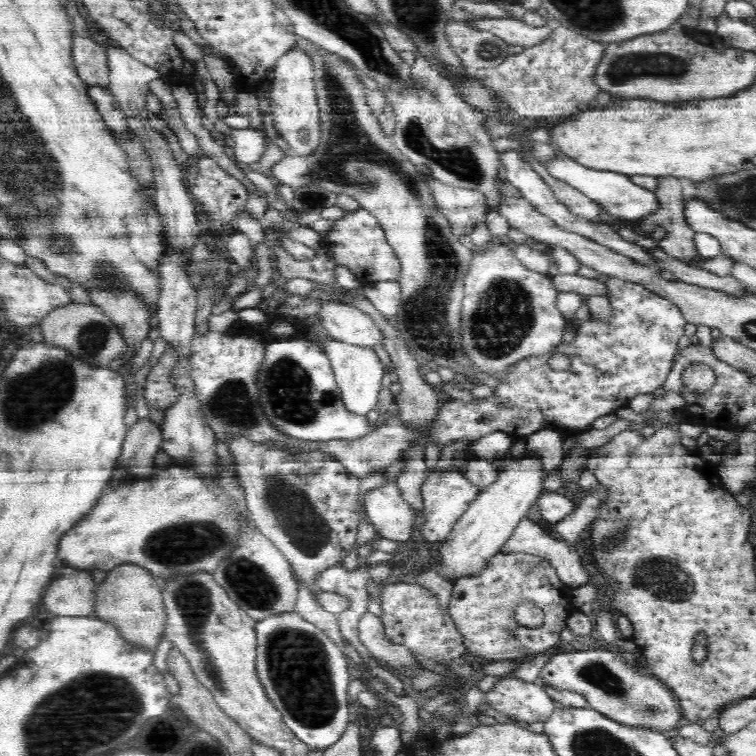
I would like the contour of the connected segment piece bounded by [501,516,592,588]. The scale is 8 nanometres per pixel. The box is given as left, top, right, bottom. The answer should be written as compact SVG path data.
M528 516L518 524L501 552L526 552L545 557L558 571L559 580L570 588L583 586L592 580L578 550L546 534L539 524L532 522Z

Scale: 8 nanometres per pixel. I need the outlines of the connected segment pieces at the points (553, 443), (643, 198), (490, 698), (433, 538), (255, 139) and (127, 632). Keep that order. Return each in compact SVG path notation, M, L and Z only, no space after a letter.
M550 429L539 430L530 434L525 443L531 454L541 462L541 469L545 472L545 476L552 476L564 456L560 434Z
M557 153L556 158L550 160L545 166L551 176L570 184L570 186L580 190L588 198L597 202L601 206L602 213L606 219L618 220L623 218L630 222L643 216L652 215L662 207L658 203L658 197L655 192L633 184L628 176L621 173L603 172L592 168L586 169L586 166L578 164L575 160L567 158L567 156L562 156L561 153Z
M502 677L485 693L485 700L494 710L508 716L511 722L546 722L558 706L539 682Z
M435 468L426 476L422 484L423 495L423 514L425 522L422 527L423 540L428 545L436 545L447 540L447 536L454 530L456 522L465 514L466 509L481 494L482 488L476 486L468 480L462 472L452 470L437 470Z
M247 127L242 130L232 130L227 148L230 155L244 164L251 165L258 162L264 154L266 135L261 130Z
M122 564L110 571L106 579L96 588L96 602L92 602L92 615L104 623L111 624L121 637L136 650L154 654L163 640L167 621L163 595L154 577L138 565Z

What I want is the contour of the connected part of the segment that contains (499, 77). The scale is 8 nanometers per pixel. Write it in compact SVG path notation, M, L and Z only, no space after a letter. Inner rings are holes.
M556 24L553 32L540 44L532 48L524 49L522 54L508 56L500 66L488 70L474 71L474 78L484 82L488 90L494 90L496 96L507 105L516 117L536 125L553 123L562 120L564 116L570 116L574 112L582 112L578 109L579 103L595 102L600 92L596 83L597 67L602 61L606 51L606 45L589 40L581 33L573 32L562 24Z

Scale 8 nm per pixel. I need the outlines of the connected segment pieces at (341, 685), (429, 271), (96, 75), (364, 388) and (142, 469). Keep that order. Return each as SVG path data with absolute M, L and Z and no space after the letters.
M296 611L284 615L272 615L268 619L257 621L255 635L257 638L257 673L266 695L273 701L278 711L282 712L286 726L303 743L306 743L312 752L314 750L325 751L328 746L340 740L350 720L347 693L350 682L348 675L350 659L324 632L313 623L306 621Z
M326 50L312 52L312 79L315 83L315 95L318 100L319 123L321 124L321 143L308 158L299 158L287 154L272 166L271 172L283 186L294 189L302 187L322 187L332 193L348 194L359 202L359 206L369 209L378 224L384 229L388 243L397 253L401 264L401 303L398 313L388 318L390 324L398 329L400 339L408 345L410 353L423 361L436 362L438 366L450 368L456 375L466 375L466 383L473 386L487 383L487 375L476 368L468 355L462 350L461 320L463 298L465 295L465 276L470 268L470 260L474 256L474 249L468 249L451 234L450 223L436 210L435 200L431 196L430 187L423 180L422 174L396 148L392 137L381 127L366 106L368 90L356 78L356 72L348 68L343 58L338 54Z
M89 38L73 39L73 64L78 77L90 87L109 88L107 48Z
M330 337L324 344L325 353L331 362L338 388L342 395L342 401L350 412L362 415L368 414L370 410L376 408L378 393L382 388L382 378L387 370L376 355L373 348L366 346L356 346Z
M138 420L122 440L119 465L134 476L145 477L154 466L154 456L161 448L161 427L150 420Z

